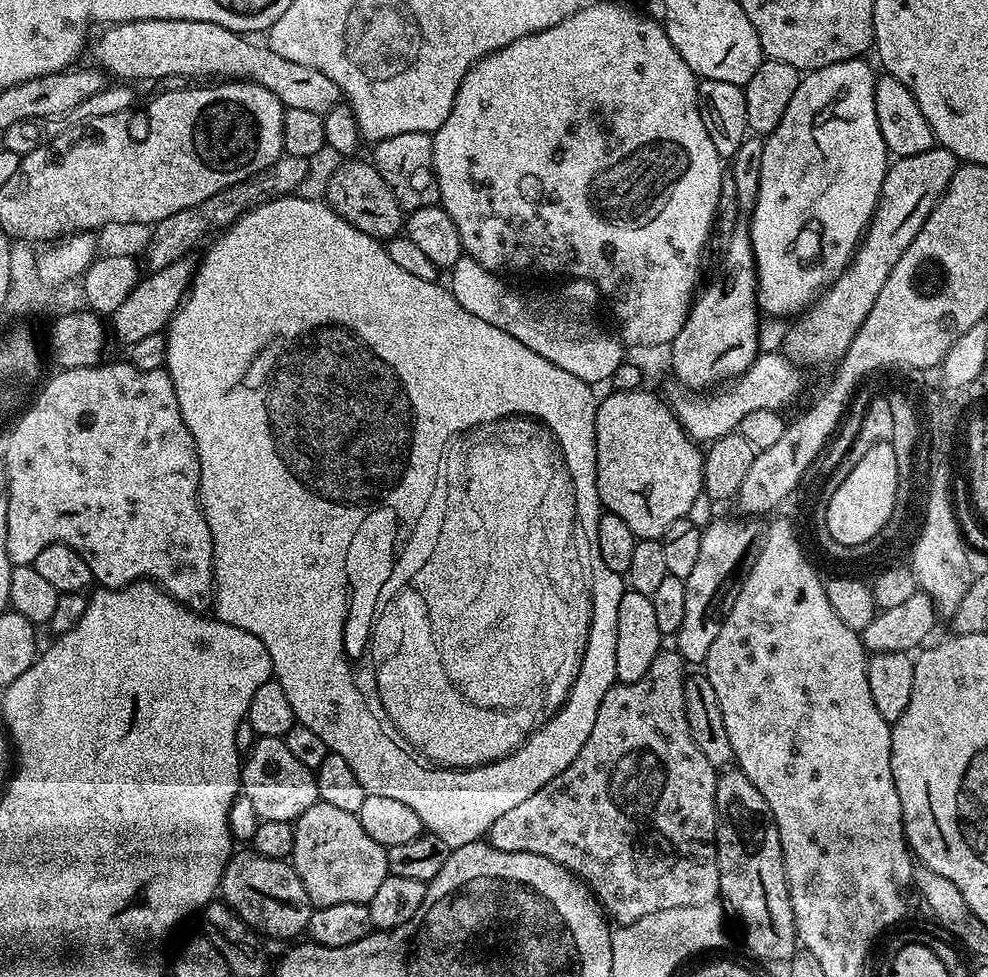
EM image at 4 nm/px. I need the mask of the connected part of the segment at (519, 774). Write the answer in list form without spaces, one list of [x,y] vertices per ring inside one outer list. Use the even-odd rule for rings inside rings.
[[[286,195],[258,205],[257,208],[242,213],[228,228],[221,231],[215,237],[217,240],[209,246],[204,261],[198,264],[195,269],[188,295],[185,296],[184,303],[180,305],[180,309],[172,317],[172,323],[166,329],[166,339],[168,341],[166,371],[168,377],[174,382],[174,390],[178,394],[178,406],[182,410],[182,418],[186,422],[198,450],[198,458],[200,459],[200,506],[204,510],[204,517],[210,526],[210,534],[214,542],[214,582],[216,583],[214,589],[214,616],[215,619],[226,622],[238,630],[246,630],[246,634],[254,634],[254,638],[258,638],[258,642],[262,642],[262,646],[266,646],[272,663],[272,675],[282,686],[282,690],[286,690],[286,699],[290,701],[290,707],[294,710],[296,723],[310,726],[310,730],[314,730],[314,734],[318,734],[318,738],[322,738],[322,742],[326,742],[329,752],[338,754],[349,764],[350,770],[354,770],[359,784],[362,785],[365,796],[379,794],[385,798],[395,798],[398,802],[410,806],[410,810],[414,810],[414,814],[418,814],[418,818],[422,818],[422,826],[427,835],[442,838],[442,842],[446,842],[449,850],[461,848],[467,844],[477,843],[481,838],[487,837],[489,828],[494,826],[494,822],[498,822],[498,818],[502,818],[502,814],[507,814],[513,806],[518,806],[525,798],[530,798],[530,794],[542,790],[542,786],[546,786],[546,782],[550,782],[550,778],[558,778],[558,774],[562,774],[562,770],[566,770],[566,766],[570,766],[570,762],[574,762],[574,758],[578,758],[578,750],[582,750],[582,746],[586,746],[586,738],[590,738],[590,730],[594,730],[594,718],[598,718],[598,706],[602,706],[602,698],[606,698],[606,690],[610,690],[612,685],[617,683],[614,665],[618,662],[618,606],[615,602],[609,602],[609,604],[593,603],[592,621],[588,627],[588,641],[586,642],[584,657],[580,663],[580,673],[574,678],[572,689],[568,691],[560,716],[555,716],[552,719],[552,724],[548,724],[548,728],[544,728],[544,732],[540,732],[540,736],[536,736],[536,740],[532,740],[532,744],[528,744],[527,750],[512,755],[507,762],[495,760],[492,768],[482,770],[466,768],[462,774],[450,774],[442,770],[440,772],[421,770],[417,764],[412,764],[412,760],[408,760],[408,756],[404,756],[404,752],[400,752],[399,743],[388,741],[384,736],[384,732],[380,732],[380,728],[376,728],[376,720],[372,720],[372,716],[368,716],[368,708],[364,708],[364,704],[360,704],[360,696],[356,696],[356,688],[352,688],[352,680],[348,680],[348,676],[354,671],[354,668],[351,663],[346,664],[344,631],[342,630],[342,604],[346,604],[348,600],[372,600],[372,604],[375,604],[375,606],[380,605],[380,596],[383,595],[388,580],[392,579],[392,572],[396,572],[396,563],[403,560],[403,555],[398,550],[398,540],[396,542],[396,512],[411,512],[411,514],[418,515],[430,501],[434,476],[439,473],[438,457],[444,453],[445,441],[443,439],[424,440],[424,416],[428,420],[445,420],[448,423],[449,433],[452,434],[466,432],[469,428],[476,428],[476,420],[492,420],[492,416],[500,416],[500,412],[536,412],[536,416],[544,416],[544,420],[548,420],[548,424],[552,424],[552,428],[556,428],[556,436],[560,436],[560,440],[564,440],[564,452],[568,452],[568,466],[572,468],[569,474],[575,476],[574,491],[579,495],[578,515],[581,516],[581,520],[584,522],[584,534],[594,534],[598,530],[598,518],[602,511],[600,495],[598,494],[598,474],[596,473],[596,406],[598,396],[592,393],[595,392],[593,385],[574,378],[574,374],[566,374],[566,370],[562,370],[562,366],[554,366],[554,362],[546,362],[546,358],[542,358],[542,354],[534,354],[534,350],[530,350],[530,346],[522,346],[522,342],[518,342],[518,338],[514,338],[506,330],[498,330],[498,326],[490,326],[490,322],[482,322],[482,318],[474,318],[474,314],[462,310],[462,306],[458,306],[458,302],[452,297],[451,291],[445,285],[443,288],[443,283],[414,278],[414,274],[409,274],[407,270],[401,270],[392,261],[387,247],[381,241],[375,240],[370,234],[362,234],[362,230],[350,226],[350,222],[343,220],[323,199],[311,200],[308,196],[300,195]],[[344,380],[356,380],[356,384],[352,384],[352,396],[348,396],[348,400],[352,400],[352,404],[348,404],[348,412],[352,412],[352,420],[348,420],[348,432],[344,432],[344,392],[348,392],[348,384],[344,384]],[[388,428],[396,428],[396,436],[392,436],[392,432],[388,432]],[[348,436],[360,436],[360,444],[348,444]],[[364,436],[376,436],[376,444],[380,444],[380,440],[388,440],[388,436],[392,436],[392,440],[396,440],[396,484],[392,484],[392,502],[374,502],[374,507],[371,510],[366,510],[364,517],[358,518],[356,530],[350,534],[348,532],[348,512],[352,512],[352,500],[356,500],[356,496],[348,496],[348,484],[352,484],[352,480],[356,480],[356,476],[360,476],[360,480],[364,480],[364,472],[368,472],[368,464],[372,464],[372,456],[364,456],[364,452],[372,452],[372,448],[368,448],[368,440],[364,440]]]

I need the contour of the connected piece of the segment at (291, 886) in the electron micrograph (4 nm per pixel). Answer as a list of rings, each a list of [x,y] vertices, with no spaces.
[[[251,850],[237,851],[228,861],[220,880],[219,895],[253,933],[261,932],[272,940],[295,941],[295,936],[307,929],[314,911],[302,878],[298,878],[288,860],[266,858]]]

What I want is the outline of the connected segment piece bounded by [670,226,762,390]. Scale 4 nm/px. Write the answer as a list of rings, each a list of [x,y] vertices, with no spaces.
[[[736,227],[729,249],[722,257],[720,265],[722,265],[720,277],[704,293],[701,291],[695,297],[692,309],[688,311],[687,322],[682,326],[682,330],[678,330],[678,334],[670,345],[672,370],[684,383],[681,385],[688,390],[712,390],[721,384],[728,383],[734,377],[741,376],[761,353],[759,332],[762,313],[760,305],[756,302],[756,259],[752,253],[752,243],[748,237],[747,227]]]

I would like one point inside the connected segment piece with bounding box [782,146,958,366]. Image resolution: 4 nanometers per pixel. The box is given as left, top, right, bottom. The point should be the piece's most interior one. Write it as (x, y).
(914, 184)

